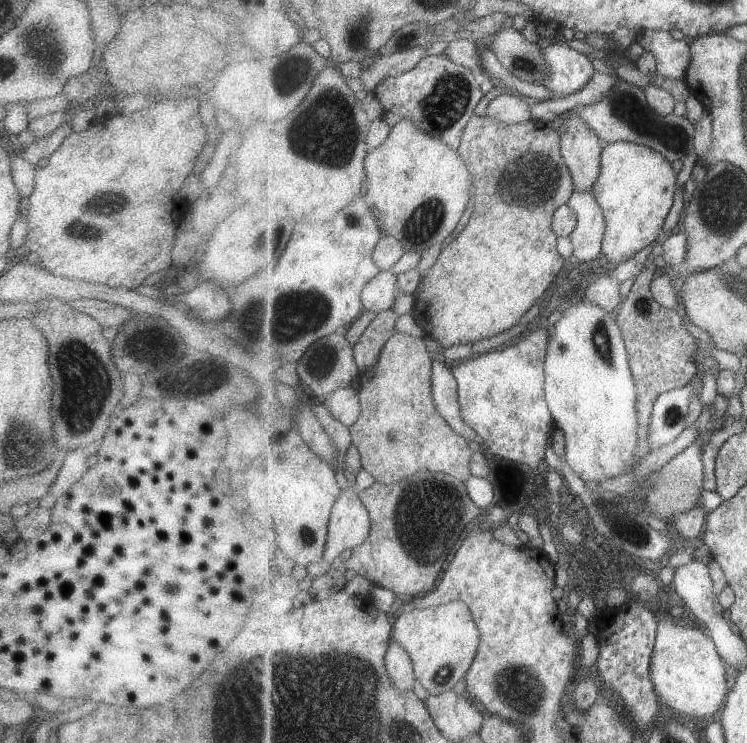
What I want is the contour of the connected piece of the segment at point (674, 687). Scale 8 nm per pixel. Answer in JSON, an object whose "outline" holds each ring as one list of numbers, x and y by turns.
{"outline":[[663,614,650,668,651,682,661,703,676,715,687,715,708,723,722,712,731,694,731,671,712,637,697,628,683,628,673,624,663,618]]}

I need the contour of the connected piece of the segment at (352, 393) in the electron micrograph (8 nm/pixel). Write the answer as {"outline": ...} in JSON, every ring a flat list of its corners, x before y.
{"outline":[[345,387,328,394,323,401,333,416,348,427,359,422,361,418,361,400,359,392,352,387]]}

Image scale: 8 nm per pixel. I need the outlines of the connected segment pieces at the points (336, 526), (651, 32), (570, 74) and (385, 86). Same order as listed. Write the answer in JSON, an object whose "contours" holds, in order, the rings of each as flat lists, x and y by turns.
{"contours":[[[349,484,342,489,339,500,335,502,329,521,329,540,323,556,328,563,333,558,339,558,344,550,355,550,371,534,369,508,362,501,361,493,355,490,353,484]],[[649,28,641,33,637,42,644,51,653,54,659,76,685,79,691,64,690,40,675,40,667,30]],[[562,40,543,47,541,54,547,62,543,86,553,92,554,98,577,92,597,72,585,53,571,48]],[[445,54,429,55,421,62,417,63,415,68,403,72,397,76,389,76,385,80,381,80,376,86,374,94,381,100,383,108,385,108,384,119,390,128,394,127,398,122,405,118,413,120,415,124,427,132,429,136,441,138,443,142,447,142,453,150,459,148,466,126,474,116,475,106,479,104,479,100,485,95,481,93,479,88,481,74,467,66,459,66,455,60,451,60]]]}

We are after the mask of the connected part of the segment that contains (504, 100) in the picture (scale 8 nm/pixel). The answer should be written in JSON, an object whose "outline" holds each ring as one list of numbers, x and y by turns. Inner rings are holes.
{"outline":[[503,93,489,102,485,116,505,124,521,124,531,120,532,105,528,98]]}

